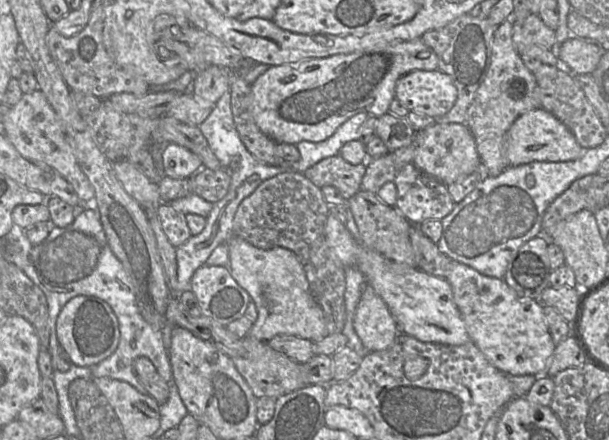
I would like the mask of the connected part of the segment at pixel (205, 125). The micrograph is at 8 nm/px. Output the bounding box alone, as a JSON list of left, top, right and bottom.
[198,90,247,171]

